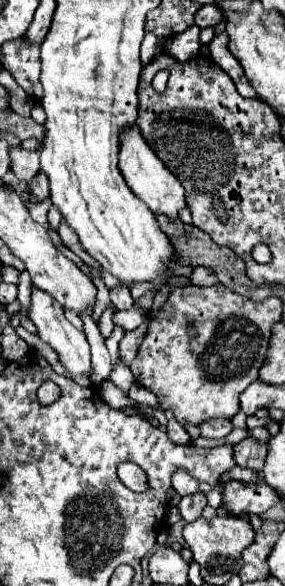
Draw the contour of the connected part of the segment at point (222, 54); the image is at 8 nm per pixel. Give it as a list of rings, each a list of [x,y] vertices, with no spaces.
[[[221,32],[219,36],[215,36],[215,38],[207,44],[207,48],[209,48],[211,58],[231,76],[231,80],[235,82],[235,86],[237,86],[237,90],[239,90],[241,96],[259,98],[259,96],[255,94],[255,90],[249,86],[249,82],[247,82],[247,78],[245,78],[245,72],[243,72],[243,68],[241,68],[241,64],[239,64],[239,60],[237,60],[237,58],[231,54],[231,50],[229,50],[229,36],[227,36],[227,32]]]

